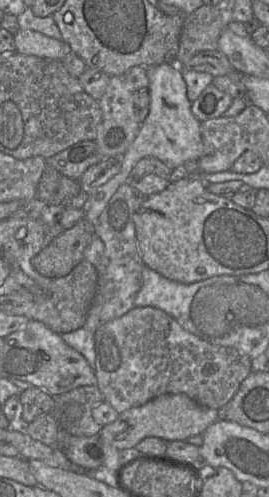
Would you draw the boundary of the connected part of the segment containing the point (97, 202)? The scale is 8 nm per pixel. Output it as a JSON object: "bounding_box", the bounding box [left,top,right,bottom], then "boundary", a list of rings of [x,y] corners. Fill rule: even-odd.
{"bounding_box":[83,63,203,225],"boundary":[[[176,63],[156,65],[148,68],[148,78],[149,113],[141,124],[135,140],[122,156],[119,173],[90,193],[83,205],[85,218],[93,225],[117,189],[130,179],[133,167],[142,158],[154,157],[175,169],[187,161],[197,161],[203,153],[201,122],[191,112],[192,102],[187,98],[182,69]]]}

